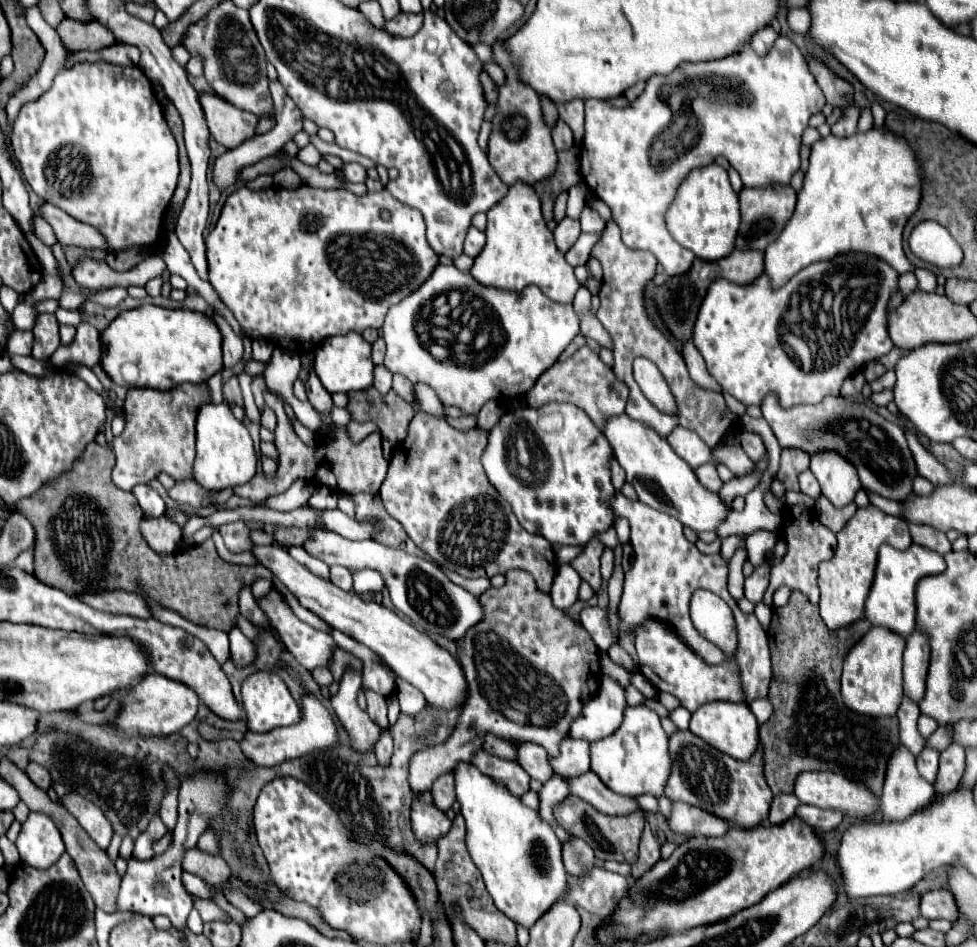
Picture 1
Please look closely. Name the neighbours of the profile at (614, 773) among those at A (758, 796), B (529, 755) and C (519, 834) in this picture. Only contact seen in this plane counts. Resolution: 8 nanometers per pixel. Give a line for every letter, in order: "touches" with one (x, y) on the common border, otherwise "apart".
A: touches (671, 766)
B: apart
C: apart

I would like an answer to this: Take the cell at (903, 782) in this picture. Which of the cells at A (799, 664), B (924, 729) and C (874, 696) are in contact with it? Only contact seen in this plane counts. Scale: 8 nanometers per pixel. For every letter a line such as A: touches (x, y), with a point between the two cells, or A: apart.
A: touches (885, 767)
B: apart
C: apart

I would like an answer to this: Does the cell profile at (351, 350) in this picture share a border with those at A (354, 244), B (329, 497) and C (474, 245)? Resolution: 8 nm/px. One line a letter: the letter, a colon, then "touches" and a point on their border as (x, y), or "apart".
A: touches (336, 335)
B: apart
C: apart

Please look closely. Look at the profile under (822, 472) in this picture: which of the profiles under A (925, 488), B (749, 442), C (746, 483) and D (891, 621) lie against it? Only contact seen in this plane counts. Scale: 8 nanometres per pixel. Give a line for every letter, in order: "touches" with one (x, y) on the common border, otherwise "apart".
A: apart
B: apart
C: apart
D: apart

